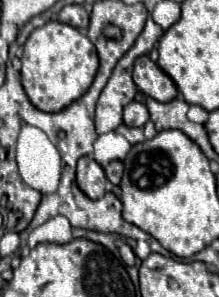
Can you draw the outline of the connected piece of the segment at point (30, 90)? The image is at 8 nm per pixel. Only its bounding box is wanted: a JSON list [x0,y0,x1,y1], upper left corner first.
[20,21,98,113]

